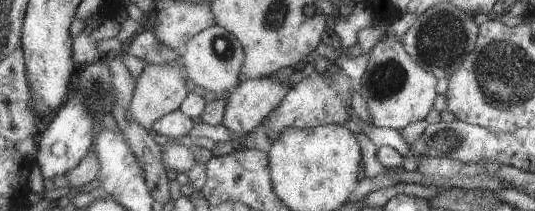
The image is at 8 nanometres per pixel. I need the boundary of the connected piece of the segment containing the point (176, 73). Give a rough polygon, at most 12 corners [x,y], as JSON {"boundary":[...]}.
{"boundary":[[180,59],[146,64],[127,116],[148,130],[186,94]]}

